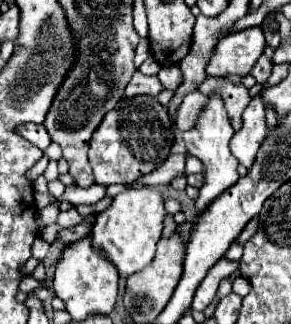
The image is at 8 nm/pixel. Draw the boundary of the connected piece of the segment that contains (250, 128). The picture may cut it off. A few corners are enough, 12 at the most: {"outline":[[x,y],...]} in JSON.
{"outline":[[252,98],[230,150],[246,168],[254,164],[266,130],[264,102]]}

